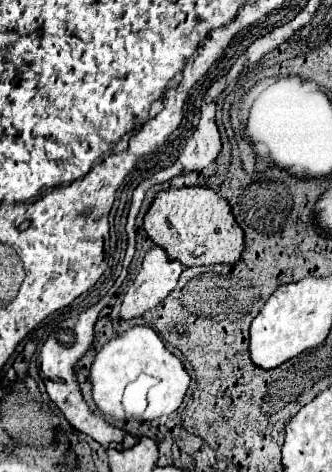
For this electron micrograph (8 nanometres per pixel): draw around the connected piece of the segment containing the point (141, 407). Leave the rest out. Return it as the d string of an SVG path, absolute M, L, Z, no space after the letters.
M134 326L134 328L126 330L122 336L112 338L96 354L92 368L90 368L90 380L92 380L92 398L102 414L106 414L114 420L158 420L158 418L168 418L172 412L178 410L192 378L186 372L180 358L174 356L172 352L168 352L168 348L162 344L160 336L152 328Z

